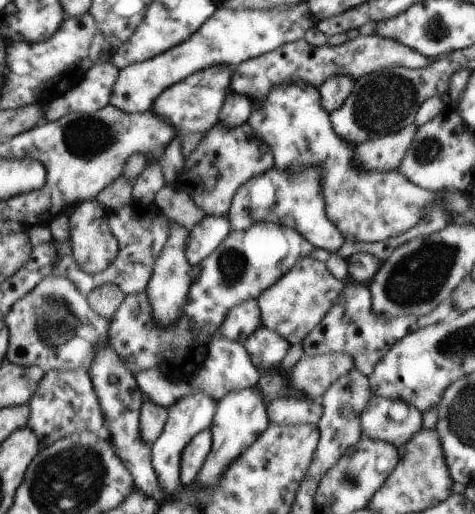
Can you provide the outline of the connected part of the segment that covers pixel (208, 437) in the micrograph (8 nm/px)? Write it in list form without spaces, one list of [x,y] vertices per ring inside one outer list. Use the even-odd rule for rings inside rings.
[[[208,428],[203,429],[186,446],[181,461],[181,480],[186,486],[192,485],[201,473],[204,461],[208,459],[209,452],[212,450],[212,431]]]

